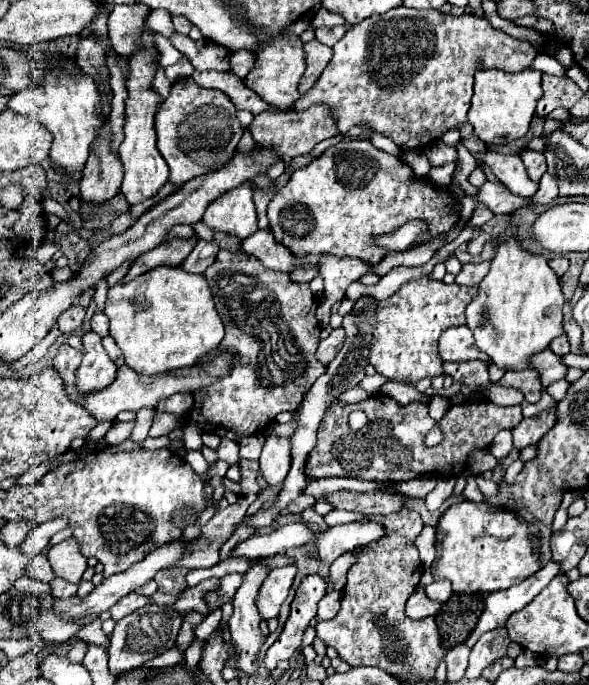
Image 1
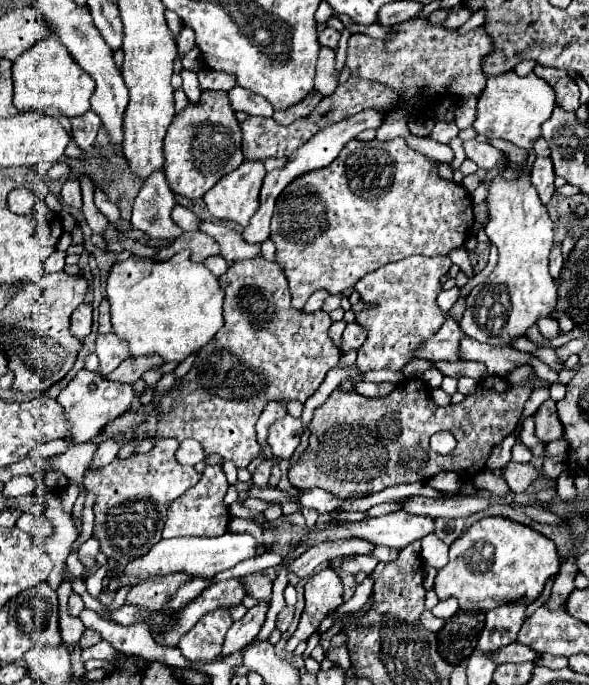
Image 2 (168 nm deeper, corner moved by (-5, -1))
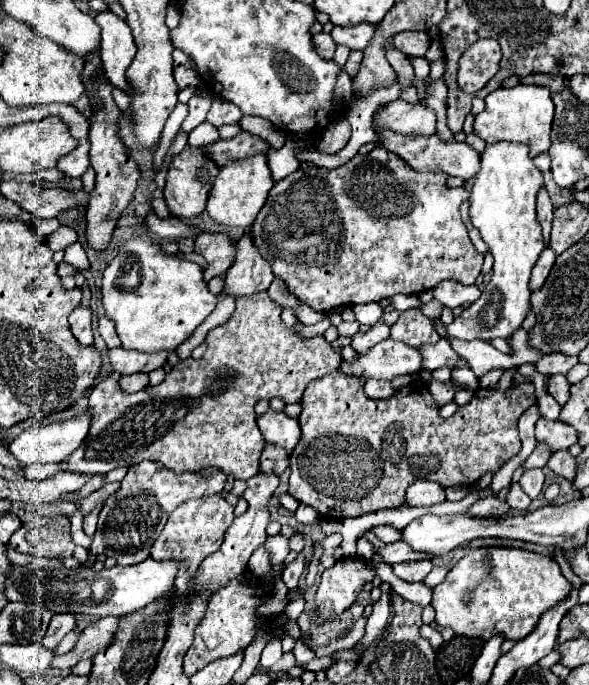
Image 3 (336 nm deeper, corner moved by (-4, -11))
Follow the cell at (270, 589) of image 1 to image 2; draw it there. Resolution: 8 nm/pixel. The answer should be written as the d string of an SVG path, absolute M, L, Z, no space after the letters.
M259 600L253 608L247 610L247 614L241 620L233 622L233 626L229 628L229 632L225 636L223 654L233 654L233 652L241 650L247 642L251 642L261 632L267 610L269 610L269 602Z

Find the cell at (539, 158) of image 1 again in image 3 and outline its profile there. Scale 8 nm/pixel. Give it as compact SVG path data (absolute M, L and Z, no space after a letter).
M542 188L540 194L538 194L538 208L536 208L536 218L542 226L542 236L546 240L546 246L550 244L550 224L552 224L552 212L554 212L554 206L552 206L552 200L548 196L548 192Z

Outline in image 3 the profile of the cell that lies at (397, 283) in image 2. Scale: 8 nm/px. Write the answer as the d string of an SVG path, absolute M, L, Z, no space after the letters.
M416 308L402 312L398 322L392 326L390 336L412 348L418 348L420 344L436 344L436 340L440 340L432 322Z

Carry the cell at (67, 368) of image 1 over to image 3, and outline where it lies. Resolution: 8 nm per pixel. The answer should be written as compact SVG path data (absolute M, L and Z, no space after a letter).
M88 412L82 414L82 416L76 416L76 418L70 418L66 422L56 422L56 424L48 424L48 426L34 426L34 428L28 428L24 430L22 434L18 434L10 444L8 444L8 450L10 454L18 460L18 464L24 468L24 466L30 466L34 462L38 464L52 464L52 462L62 462L64 458L68 458L84 440L84 436L88 434L88 428L90 428L90 418L88 418Z

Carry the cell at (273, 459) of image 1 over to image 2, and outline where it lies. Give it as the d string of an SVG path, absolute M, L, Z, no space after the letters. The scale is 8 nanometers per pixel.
M285 416L283 420L275 422L269 428L269 438L267 438L273 456L279 460L289 460L295 448L299 446L301 434L303 434L303 426L299 418Z

